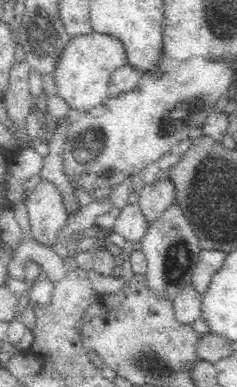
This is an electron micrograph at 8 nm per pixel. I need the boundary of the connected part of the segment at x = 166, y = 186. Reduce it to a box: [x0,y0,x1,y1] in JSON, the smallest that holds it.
[137,175,175,222]

